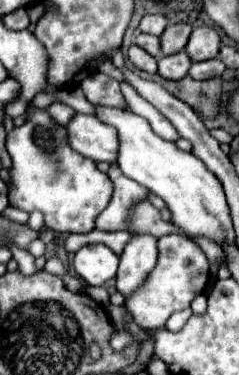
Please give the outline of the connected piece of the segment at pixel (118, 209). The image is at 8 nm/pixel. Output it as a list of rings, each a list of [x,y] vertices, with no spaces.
[[[112,163],[110,167],[110,179],[114,183],[114,193],[108,207],[98,215],[96,227],[102,231],[120,231],[126,229],[132,203],[146,199],[150,191],[144,189],[142,185],[136,185],[130,177],[124,177],[116,163]]]

